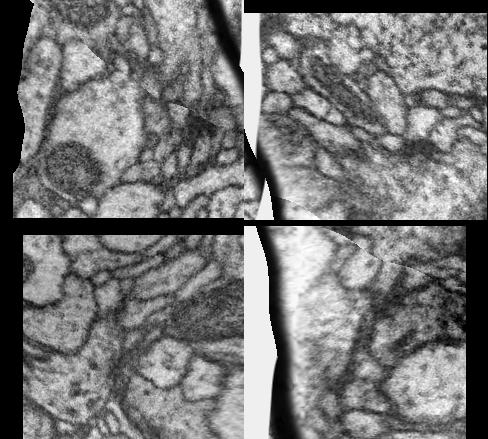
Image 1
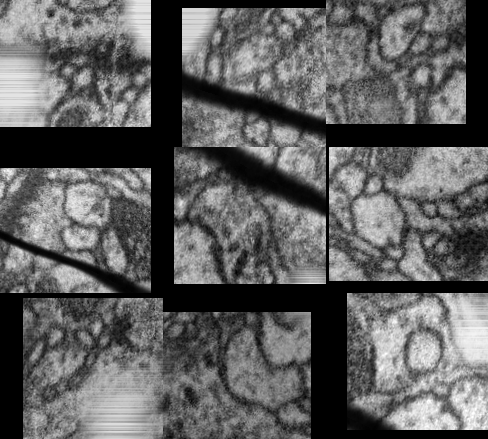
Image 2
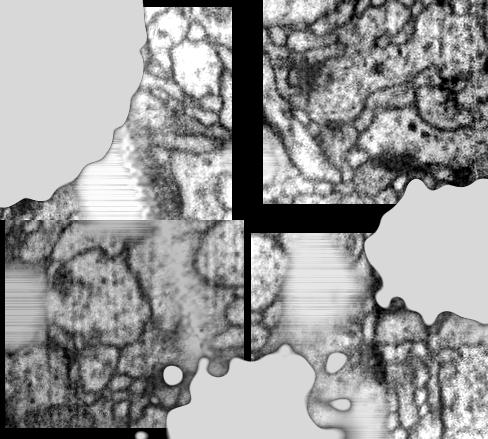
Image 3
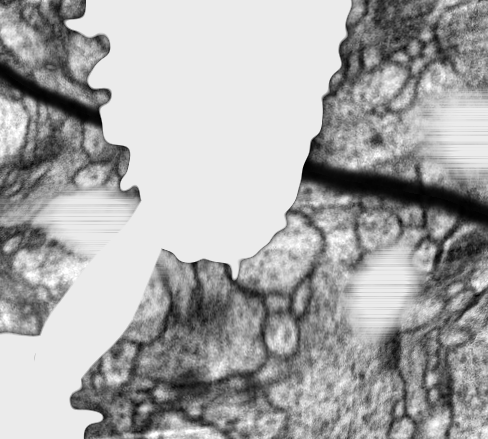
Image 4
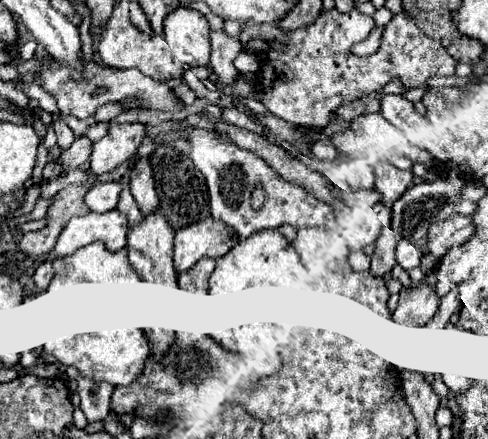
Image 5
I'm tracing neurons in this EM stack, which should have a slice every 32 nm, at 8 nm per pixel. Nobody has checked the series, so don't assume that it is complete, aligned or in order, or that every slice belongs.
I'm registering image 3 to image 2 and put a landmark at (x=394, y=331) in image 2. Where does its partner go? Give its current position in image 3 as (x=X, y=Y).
(x=199, y=172)

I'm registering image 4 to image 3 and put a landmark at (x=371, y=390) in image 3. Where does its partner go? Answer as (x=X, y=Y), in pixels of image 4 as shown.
(x=383, y=381)

